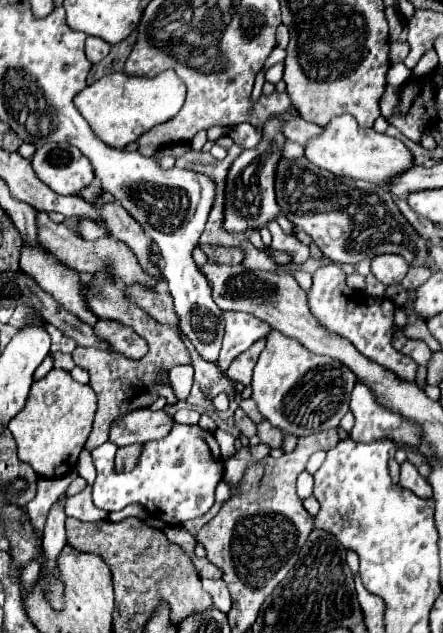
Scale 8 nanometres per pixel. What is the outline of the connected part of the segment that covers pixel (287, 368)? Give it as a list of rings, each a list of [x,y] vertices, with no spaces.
[[[270,330],[266,336],[266,348],[262,350],[256,368],[254,368],[254,378],[252,378],[252,398],[258,404],[258,410],[264,418],[270,420],[274,428],[280,428],[286,434],[294,436],[304,436],[304,434],[314,434],[320,430],[330,430],[338,428],[340,418],[348,412],[348,398],[350,392],[356,384],[354,374],[340,362],[324,356],[316,356],[308,352],[300,342],[294,342],[292,338]]]

